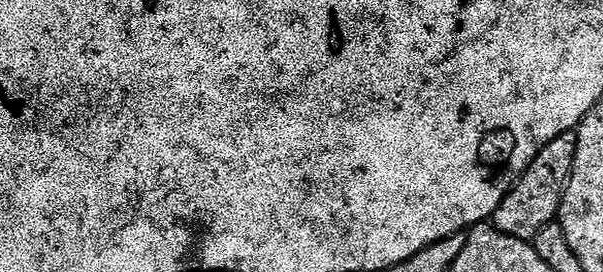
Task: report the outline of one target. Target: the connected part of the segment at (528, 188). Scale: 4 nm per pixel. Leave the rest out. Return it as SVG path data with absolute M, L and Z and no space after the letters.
M575 132L560 134L526 168L526 172L512 186L512 190L504 197L502 204L492 215L490 222L498 232L506 236L514 236L523 242L531 242L546 224L557 221L560 213L560 201L564 198L564 187L574 168L574 156L578 152L578 136Z

